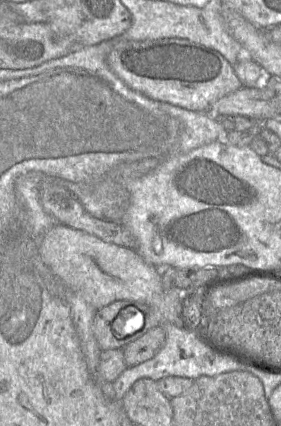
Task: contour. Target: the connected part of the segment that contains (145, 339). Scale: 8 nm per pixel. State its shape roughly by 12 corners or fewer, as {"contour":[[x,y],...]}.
{"contour":[[163,325],[123,348],[128,367],[154,357],[164,346]]}

